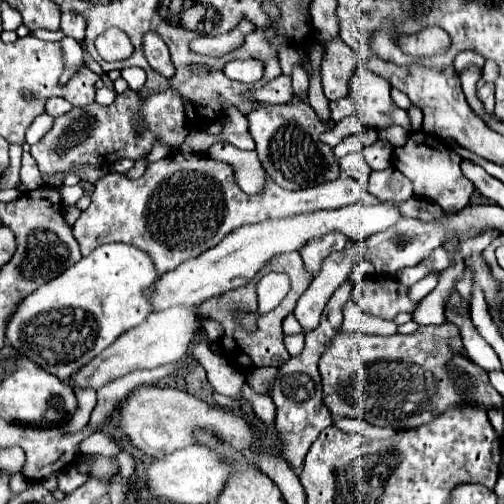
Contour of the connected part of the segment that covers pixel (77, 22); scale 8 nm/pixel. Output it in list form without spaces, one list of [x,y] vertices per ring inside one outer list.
[[[62,13],[62,25],[60,25],[60,31],[68,37],[74,37],[78,43],[84,41],[84,31],[86,31],[86,25],[84,25],[84,19],[76,13]]]

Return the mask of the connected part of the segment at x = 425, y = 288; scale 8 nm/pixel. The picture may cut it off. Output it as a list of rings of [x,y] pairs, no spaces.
[[[426,275],[424,279],[420,279],[418,283],[414,283],[410,287],[410,299],[412,301],[422,301],[422,297],[426,297],[434,287],[438,285],[438,275]]]

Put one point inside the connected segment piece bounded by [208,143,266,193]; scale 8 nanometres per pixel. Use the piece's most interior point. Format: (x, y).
(249, 173)

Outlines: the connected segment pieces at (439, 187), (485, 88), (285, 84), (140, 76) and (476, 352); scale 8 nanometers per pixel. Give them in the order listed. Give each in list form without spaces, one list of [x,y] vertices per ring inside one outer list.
[[[418,131],[418,133],[410,133],[406,145],[396,147],[394,149],[394,167],[404,173],[412,185],[414,185],[414,195],[416,197],[426,197],[428,201],[438,203],[444,211],[456,211],[462,209],[462,205],[468,205],[474,185],[472,181],[462,173],[460,169],[462,159],[454,159],[450,147],[442,141],[438,141],[436,137]]]
[[[478,83],[478,99],[484,105],[486,117],[494,115],[494,89],[492,83]]]
[[[280,75],[280,77],[272,79],[270,83],[266,83],[260,89],[246,91],[244,97],[256,99],[256,101],[268,101],[268,103],[288,103],[292,99],[290,77],[288,75]]]
[[[126,67],[126,69],[122,69],[122,77],[130,85],[130,89],[134,89],[134,91],[138,91],[146,83],[146,73],[140,67]]]
[[[448,317],[448,321],[460,325],[460,333],[462,333],[462,343],[464,343],[464,349],[466,349],[466,355],[476,363],[480,365],[482,369],[486,371],[502,371],[502,365],[500,365],[500,359],[498,355],[494,353],[494,349],[478,335],[478,331],[474,329],[470,317]]]

